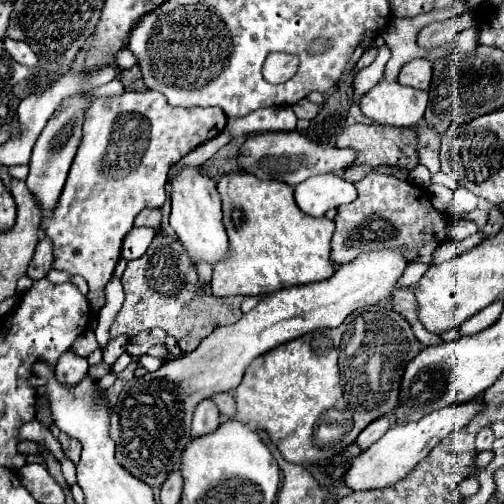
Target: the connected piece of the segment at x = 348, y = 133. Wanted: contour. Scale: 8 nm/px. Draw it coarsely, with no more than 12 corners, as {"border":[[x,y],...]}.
{"border":[[378,123],[346,127],[336,147],[356,159],[340,177],[354,183],[378,165],[412,169],[416,131]]}

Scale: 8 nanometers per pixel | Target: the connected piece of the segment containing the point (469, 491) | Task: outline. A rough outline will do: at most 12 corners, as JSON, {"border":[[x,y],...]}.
{"border":[[468,477],[458,485],[464,497],[480,489],[476,477]]}

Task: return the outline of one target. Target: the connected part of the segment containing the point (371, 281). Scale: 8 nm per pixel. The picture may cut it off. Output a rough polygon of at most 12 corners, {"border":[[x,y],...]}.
{"border":[[404,247],[266,295],[192,353],[128,381],[112,409],[120,463],[162,485],[202,399],[248,365],[386,301]]}

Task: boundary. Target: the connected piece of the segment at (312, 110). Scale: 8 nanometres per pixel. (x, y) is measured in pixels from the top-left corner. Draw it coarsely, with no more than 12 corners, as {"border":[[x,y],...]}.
{"border":[[308,99],[296,103],[292,109],[298,119],[312,119],[320,107]]}

